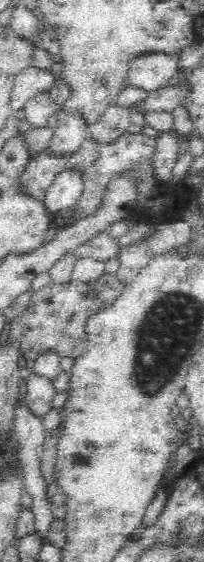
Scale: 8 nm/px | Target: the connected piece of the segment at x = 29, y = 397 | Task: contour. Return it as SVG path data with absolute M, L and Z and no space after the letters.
M32 373L27 381L27 393L23 398L28 414L40 421L44 419L44 416L53 408L51 402L54 395L52 383Z

